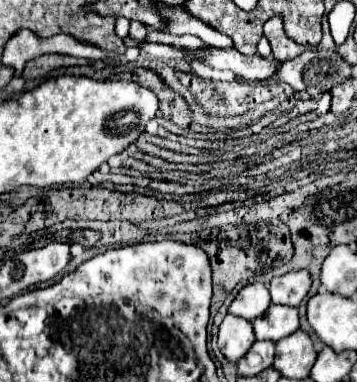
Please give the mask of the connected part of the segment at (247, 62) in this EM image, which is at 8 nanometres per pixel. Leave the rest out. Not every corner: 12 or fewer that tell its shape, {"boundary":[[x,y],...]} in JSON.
{"boundary":[[220,48],[192,50],[218,70],[232,70],[240,80],[270,80],[276,60]]}

